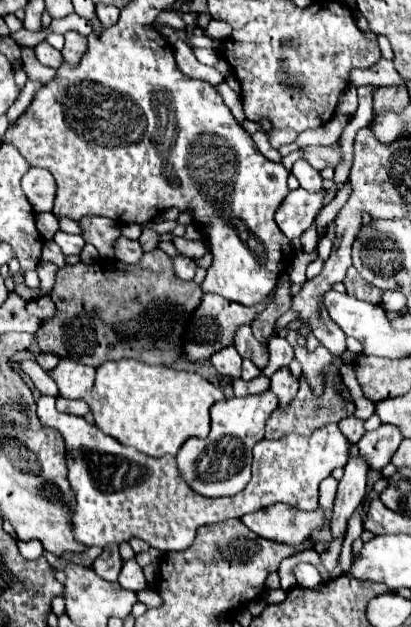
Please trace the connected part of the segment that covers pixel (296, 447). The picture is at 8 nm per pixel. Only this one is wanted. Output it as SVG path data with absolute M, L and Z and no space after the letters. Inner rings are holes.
M42 395L36 405L40 423L58 429L66 441L68 481L76 493L74 535L86 547L106 547L108 543L140 537L162 553L182 551L192 545L200 525L240 519L246 513L254 513L274 503L316 511L320 481L326 479L332 469L344 467L350 449L350 443L340 433L338 425L318 429L310 437L286 435L278 441L262 439L254 445L252 479L246 489L232 497L208 499L184 485L174 455L154 459L132 447L124 447L82 417L56 411L56 397Z

